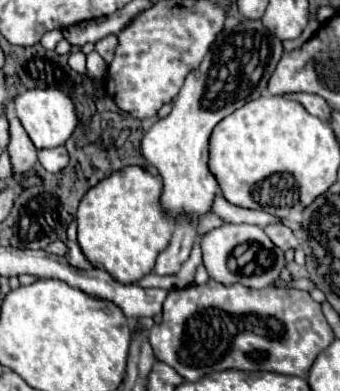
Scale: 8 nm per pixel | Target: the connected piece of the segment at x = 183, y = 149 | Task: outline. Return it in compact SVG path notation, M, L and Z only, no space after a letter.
M247 19L235 27L225 27L213 41L201 65L185 77L185 83L173 101L171 113L165 119L159 119L145 133L141 153L157 167L163 179L161 203L167 215L185 213L201 217L211 209L213 197L219 191L217 179L207 167L211 131L223 117L261 97L281 55L283 41L259 19Z

